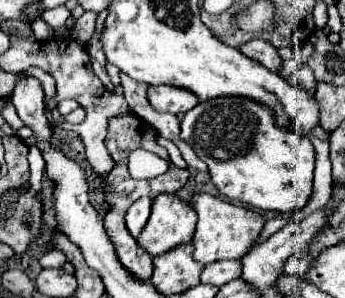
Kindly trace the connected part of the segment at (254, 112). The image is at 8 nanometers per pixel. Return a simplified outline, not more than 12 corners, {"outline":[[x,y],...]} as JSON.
{"outline":[[242,98],[180,136],[230,200],[284,214],[312,196],[310,138]]}

